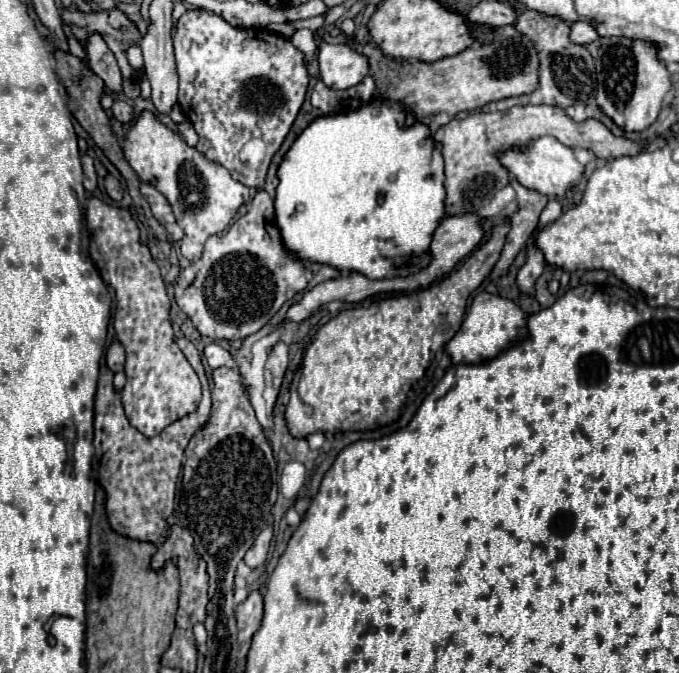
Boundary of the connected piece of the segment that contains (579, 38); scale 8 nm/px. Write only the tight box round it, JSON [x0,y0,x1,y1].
[571,21,599,45]

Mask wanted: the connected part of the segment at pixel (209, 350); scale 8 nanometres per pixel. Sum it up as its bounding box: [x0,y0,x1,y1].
[205,343,231,369]

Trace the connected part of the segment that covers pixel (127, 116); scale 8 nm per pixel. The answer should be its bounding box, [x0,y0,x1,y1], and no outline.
[111,100,135,125]

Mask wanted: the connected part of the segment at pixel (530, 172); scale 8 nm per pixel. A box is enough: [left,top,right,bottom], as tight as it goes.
[501,137,585,197]

